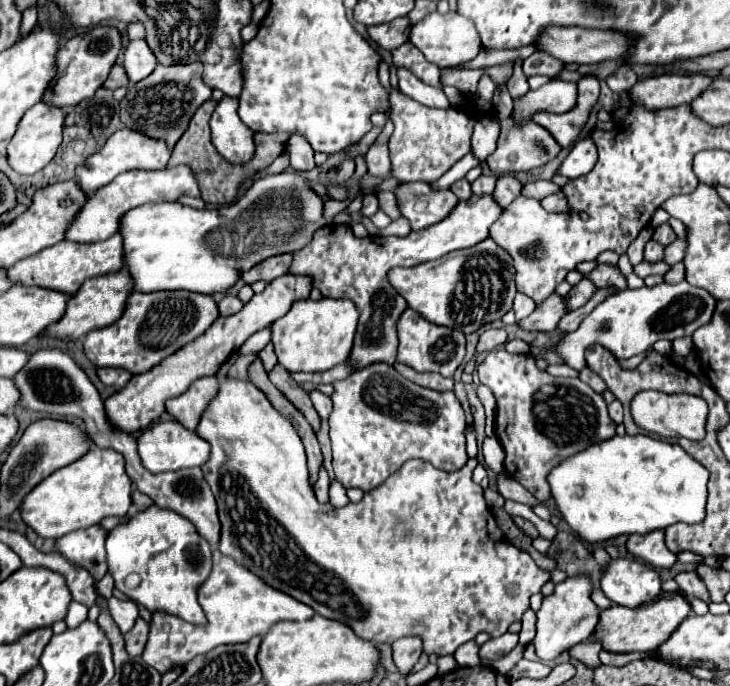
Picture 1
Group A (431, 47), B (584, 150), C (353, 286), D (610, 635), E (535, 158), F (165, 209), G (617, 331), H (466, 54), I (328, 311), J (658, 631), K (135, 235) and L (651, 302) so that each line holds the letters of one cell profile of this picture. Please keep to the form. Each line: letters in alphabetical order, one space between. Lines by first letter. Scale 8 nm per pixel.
A H
B
C
D J
E
F K
G L
I

